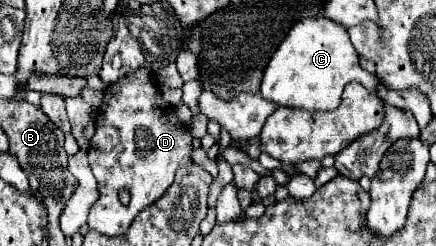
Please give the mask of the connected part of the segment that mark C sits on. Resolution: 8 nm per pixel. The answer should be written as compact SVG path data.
M315 17L299 21L273 53L261 83L261 95L281 107L327 111L337 109L341 93L347 83L357 81L369 90L378 86L378 78L359 65L359 55L353 49L347 27L327 19Z

